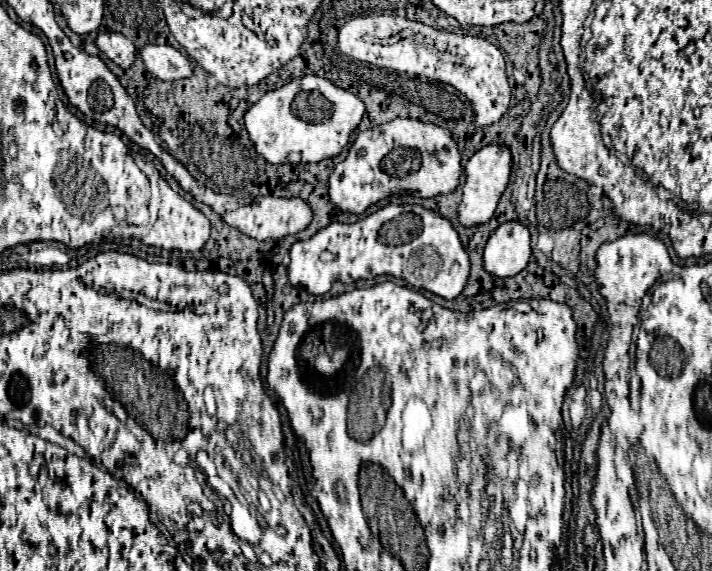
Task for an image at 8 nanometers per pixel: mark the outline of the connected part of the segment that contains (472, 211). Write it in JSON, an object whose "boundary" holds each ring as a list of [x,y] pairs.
{"boundary":[[[488,144],[482,150],[478,150],[466,164],[466,184],[462,194],[462,204],[458,210],[458,218],[462,226],[476,226],[484,224],[492,218],[500,196],[504,194],[508,180],[510,180],[510,168],[512,168],[512,152],[508,146]]]}

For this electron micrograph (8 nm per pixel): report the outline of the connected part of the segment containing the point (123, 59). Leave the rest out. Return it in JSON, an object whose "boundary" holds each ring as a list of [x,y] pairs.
{"boundary":[[[100,32],[96,38],[96,46],[124,70],[130,68],[136,58],[136,46],[124,34],[118,32]]]}

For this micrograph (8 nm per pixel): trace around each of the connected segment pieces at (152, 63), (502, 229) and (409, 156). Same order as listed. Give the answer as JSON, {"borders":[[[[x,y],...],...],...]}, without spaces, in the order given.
{"borders":[[[[144,44],[140,48],[140,56],[146,70],[158,80],[180,80],[192,76],[190,60],[168,44]]],[[[512,220],[496,228],[484,248],[484,268],[498,276],[516,276],[530,262],[530,232],[524,224]]],[[[394,118],[356,136],[346,160],[330,174],[328,194],[336,208],[350,214],[362,214],[372,204],[402,192],[418,198],[448,194],[460,182],[460,160],[458,144],[446,128],[414,118]]]]}

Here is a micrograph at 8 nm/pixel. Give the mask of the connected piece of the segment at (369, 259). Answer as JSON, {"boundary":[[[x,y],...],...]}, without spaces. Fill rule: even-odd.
{"boundary":[[[388,204],[354,224],[332,222],[324,230],[316,232],[312,238],[294,242],[290,248],[290,258],[292,260],[287,266],[287,272],[292,286],[300,286],[314,296],[326,294],[334,282],[350,284],[356,280],[368,280],[380,274],[390,274],[396,278],[404,278],[416,288],[424,288],[446,300],[454,300],[464,290],[470,274],[468,252],[464,250],[458,232],[452,228],[450,220],[434,210],[428,210],[424,206],[410,206],[410,204],[402,204],[402,206]]]}

